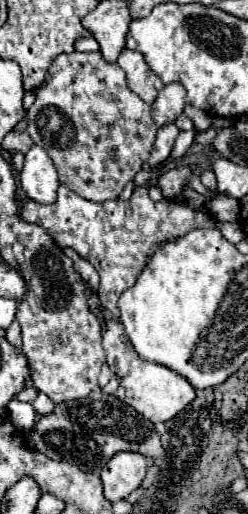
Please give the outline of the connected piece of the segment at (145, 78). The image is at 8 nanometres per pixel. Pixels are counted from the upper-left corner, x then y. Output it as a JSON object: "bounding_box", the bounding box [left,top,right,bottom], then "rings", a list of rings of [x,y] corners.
{"bounding_box":[118,49,164,103],"rings":[[[124,49],[118,57],[118,65],[126,71],[128,77],[128,87],[146,103],[154,103],[156,95],[160,93],[160,87],[164,87],[164,83],[160,81],[160,77],[156,73],[150,71],[150,67],[146,65],[144,57],[136,51]]]}

